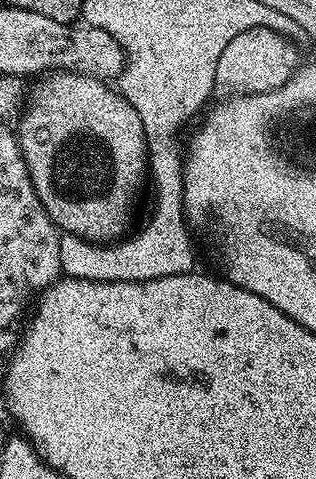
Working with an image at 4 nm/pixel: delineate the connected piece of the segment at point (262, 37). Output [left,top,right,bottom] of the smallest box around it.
[215,28,300,96]

